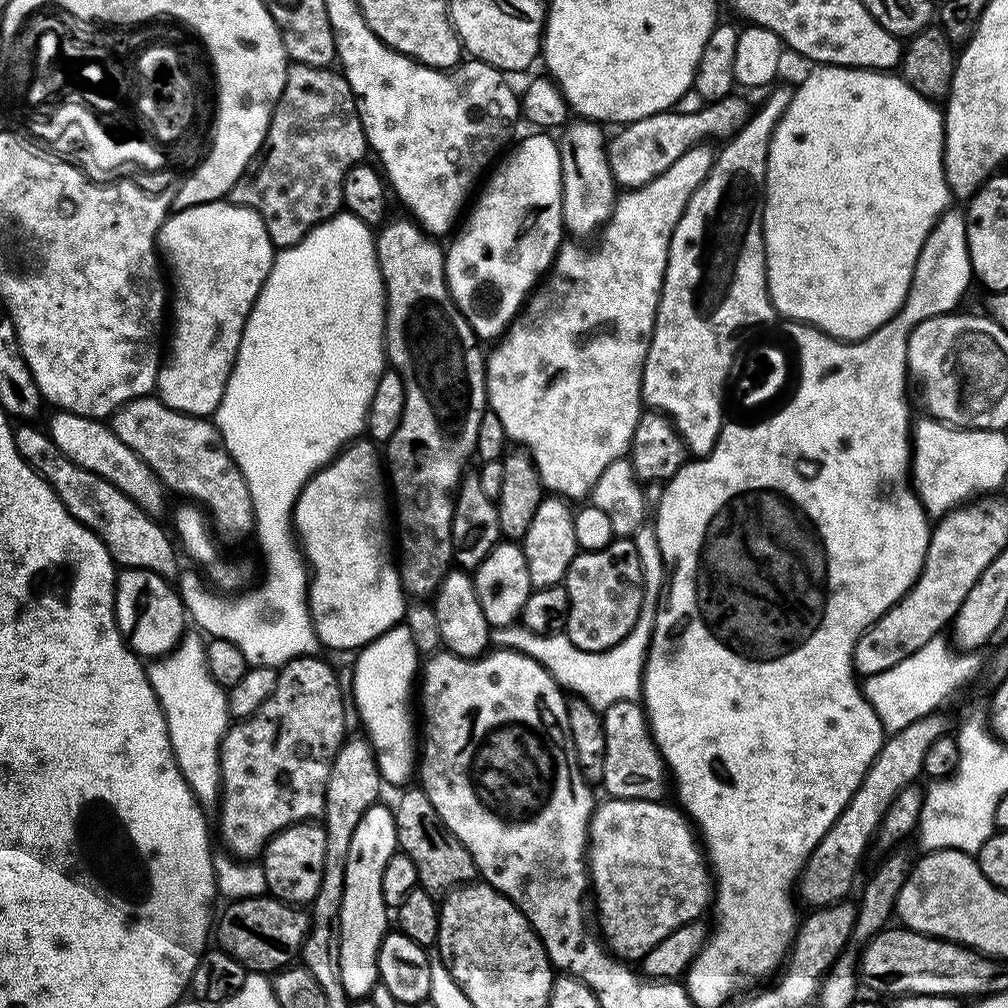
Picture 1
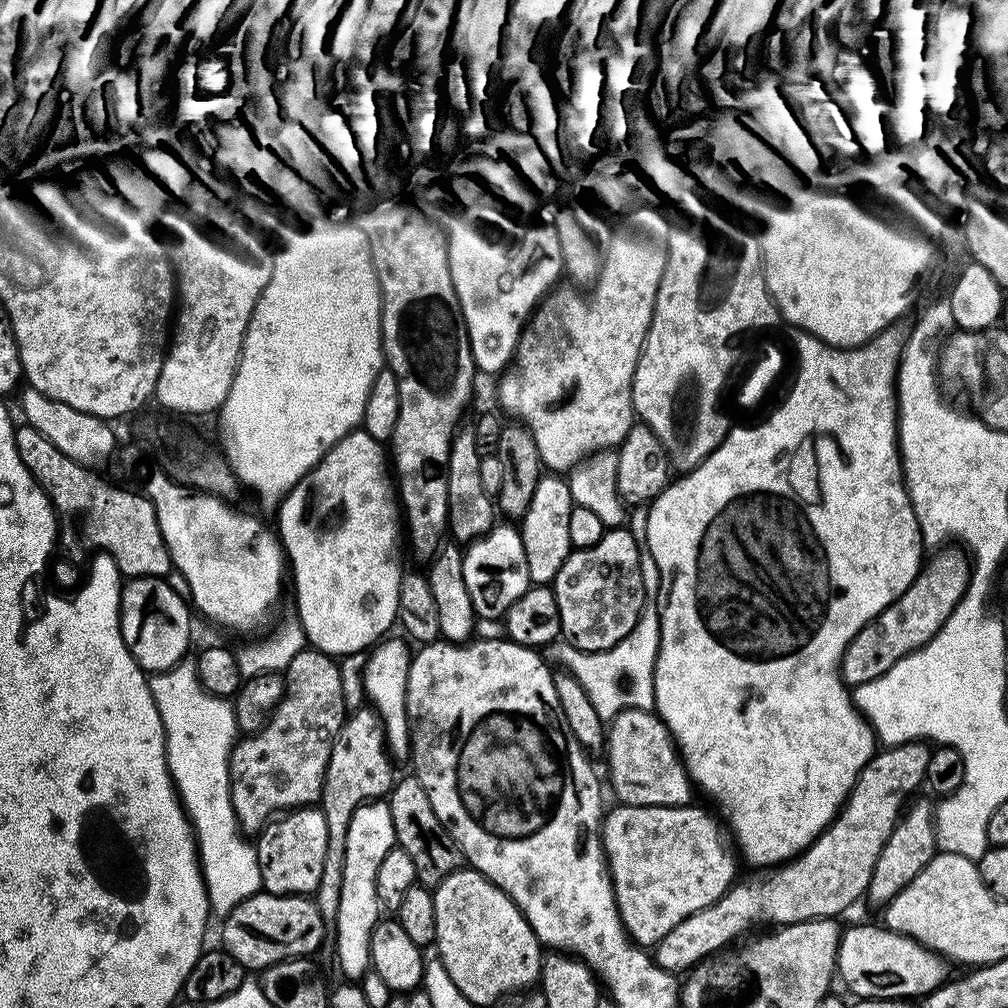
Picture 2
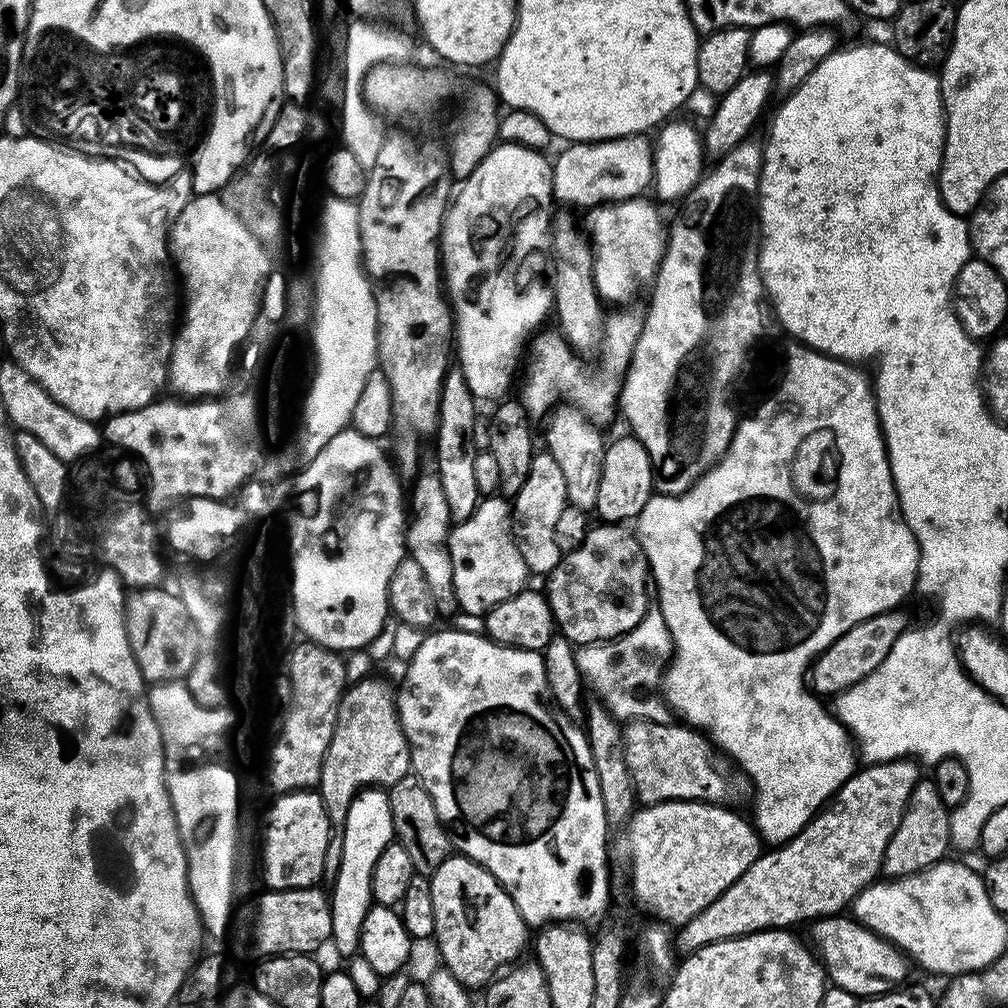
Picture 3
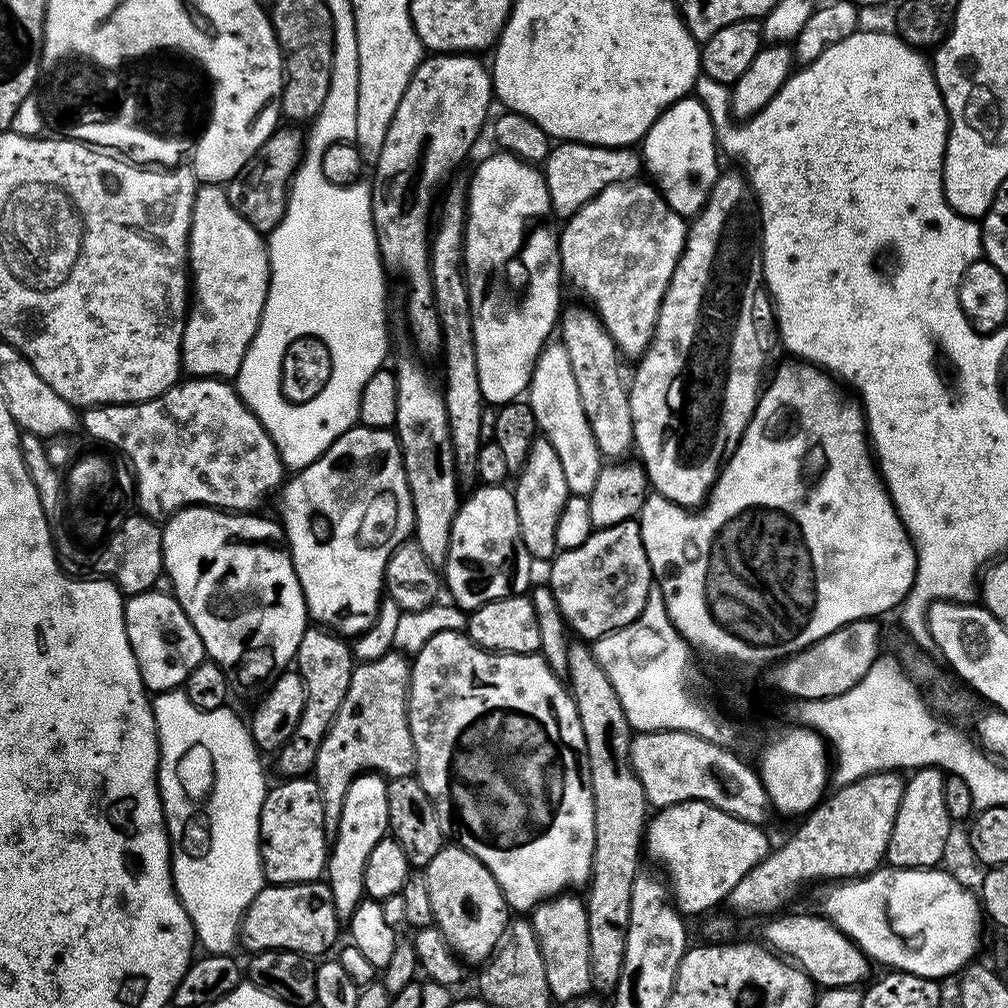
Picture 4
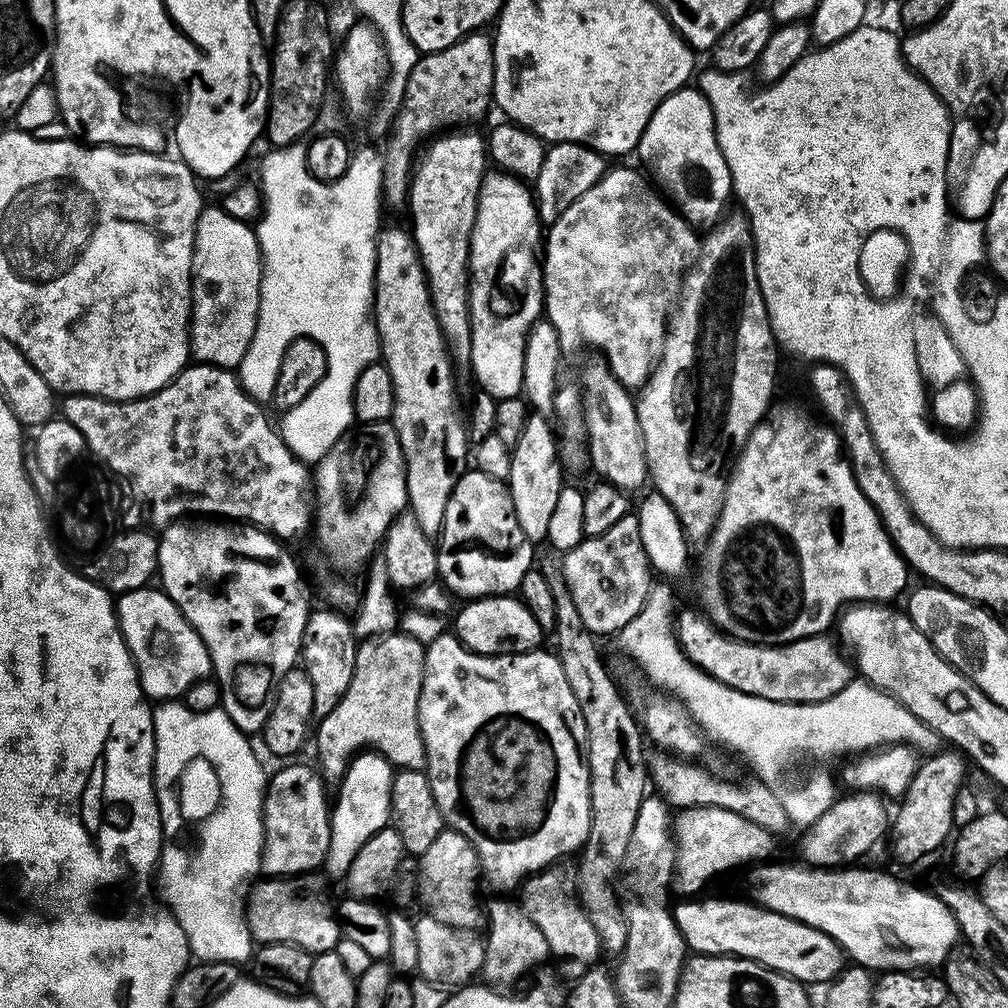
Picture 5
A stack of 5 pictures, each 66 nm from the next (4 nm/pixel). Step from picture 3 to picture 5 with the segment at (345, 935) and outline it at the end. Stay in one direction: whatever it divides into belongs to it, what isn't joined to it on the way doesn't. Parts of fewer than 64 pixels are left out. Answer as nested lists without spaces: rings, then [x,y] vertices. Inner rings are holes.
[[[365,750],[353,756],[352,761],[349,762],[348,771],[338,785],[340,793],[334,796],[334,803],[330,808],[332,818],[330,846],[328,857],[323,862],[329,877],[347,877],[353,862],[358,858],[358,852],[362,850],[362,846],[366,846],[366,841],[374,838],[378,830],[389,827],[392,814],[390,794],[393,775],[394,765],[385,756],[379,756],[371,750]]]

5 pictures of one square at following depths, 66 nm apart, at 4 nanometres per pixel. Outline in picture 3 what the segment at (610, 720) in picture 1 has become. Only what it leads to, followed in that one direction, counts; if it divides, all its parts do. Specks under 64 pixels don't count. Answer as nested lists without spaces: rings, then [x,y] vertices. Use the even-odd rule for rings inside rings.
[[[631,720],[621,731],[623,760],[637,801],[646,806],[668,800],[723,801],[728,784],[714,758],[711,743],[699,731],[674,724]]]

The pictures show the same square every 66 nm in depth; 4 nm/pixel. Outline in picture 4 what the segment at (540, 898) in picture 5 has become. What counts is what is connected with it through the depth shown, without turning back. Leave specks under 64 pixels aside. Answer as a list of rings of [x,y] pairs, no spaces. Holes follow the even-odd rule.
[[[579,895],[554,896],[543,904],[537,904],[530,913],[530,923],[536,931],[542,962],[546,966],[546,982],[556,1002],[571,1002],[587,997],[592,988],[588,910],[585,901],[576,896]]]

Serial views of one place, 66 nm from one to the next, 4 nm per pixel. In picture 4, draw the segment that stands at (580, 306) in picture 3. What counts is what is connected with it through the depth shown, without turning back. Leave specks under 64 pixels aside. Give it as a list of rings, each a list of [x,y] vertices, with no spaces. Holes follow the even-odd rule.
[[[591,307],[563,309],[558,321],[562,330],[560,342],[564,345],[570,360],[581,404],[591,425],[593,436],[603,457],[618,460],[633,445],[632,415],[627,389],[620,380],[618,358],[620,352],[599,316]]]

